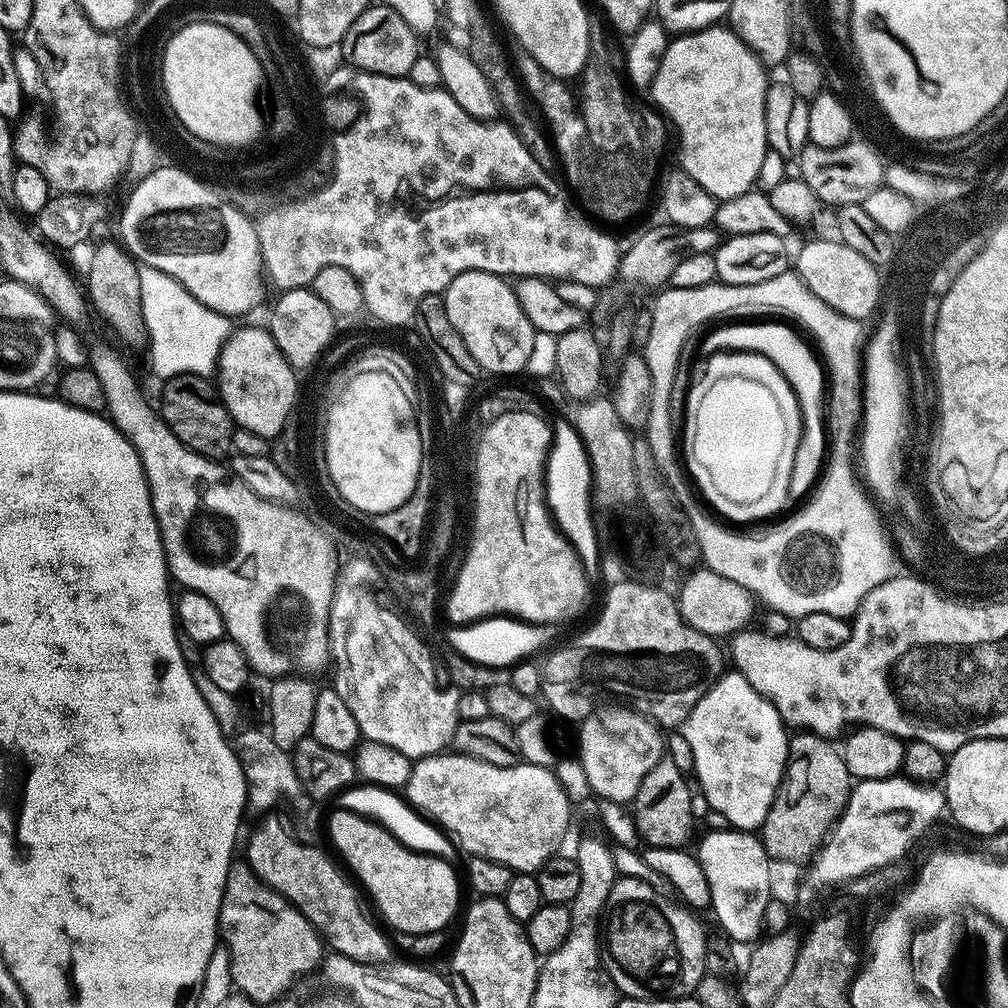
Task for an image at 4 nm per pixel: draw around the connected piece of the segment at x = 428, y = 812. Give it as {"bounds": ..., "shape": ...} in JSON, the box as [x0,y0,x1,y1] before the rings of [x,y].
{"bounds":[402,755,574,874],"shape":[[[448,755],[424,756],[415,761],[402,792],[413,808],[451,837],[461,853],[468,852],[469,857],[477,856],[504,864],[516,874],[535,874],[550,857],[561,851],[560,843],[568,832],[574,808],[552,768],[527,762],[503,768],[473,756]]]}

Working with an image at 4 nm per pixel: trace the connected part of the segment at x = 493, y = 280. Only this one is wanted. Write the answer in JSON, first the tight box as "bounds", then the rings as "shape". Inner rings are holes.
{"bounds":[442,272,537,376],"shape":[[[463,272],[453,277],[442,295],[446,318],[450,318],[454,330],[458,330],[480,369],[496,376],[508,376],[511,372],[527,369],[537,331],[530,318],[526,318],[515,287],[505,277],[495,276],[493,272]]]}

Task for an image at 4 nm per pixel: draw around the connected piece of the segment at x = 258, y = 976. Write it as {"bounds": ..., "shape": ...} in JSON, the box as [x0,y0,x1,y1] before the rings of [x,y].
{"bounds":[218,862,322,1006],"shape":[[[234,862],[228,868],[218,932],[230,954],[233,985],[243,995],[249,996],[262,1006],[268,1006],[271,1000],[278,999],[295,982],[296,976],[302,975],[303,972],[311,973],[322,960],[322,937],[315,926],[285,896],[275,892],[271,884],[259,880],[247,862]]]}

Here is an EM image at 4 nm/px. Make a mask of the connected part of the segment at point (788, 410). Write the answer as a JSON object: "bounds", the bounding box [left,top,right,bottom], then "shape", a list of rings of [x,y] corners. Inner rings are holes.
{"bounds":[686,351,802,522],"shape":[[[759,351],[755,352],[717,352],[707,357],[708,365],[704,368],[704,373],[696,380],[696,385],[688,392],[688,416],[692,419],[692,449],[688,452],[688,464],[686,460],[686,468],[689,473],[702,472],[704,477],[704,493],[709,498],[718,495],[716,489],[716,472],[724,472],[724,492],[722,491],[722,499],[724,505],[732,511],[732,517],[738,522],[760,522],[765,518],[772,518],[783,509],[784,503],[790,499],[788,487],[792,484],[792,471],[796,468],[796,455],[800,452],[802,441],[800,438],[800,407],[796,401],[794,390],[786,382],[786,378],[781,372],[773,370],[772,364]]]}

